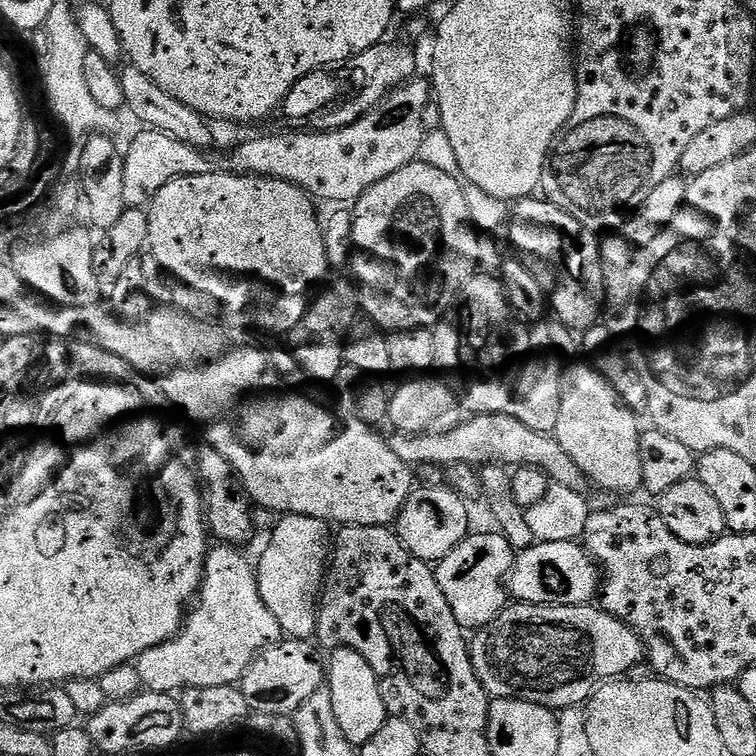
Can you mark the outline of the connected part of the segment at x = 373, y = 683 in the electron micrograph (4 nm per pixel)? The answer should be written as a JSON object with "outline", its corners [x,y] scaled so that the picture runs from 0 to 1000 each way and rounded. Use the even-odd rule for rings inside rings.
{"outline":[[[442,857],[438,858],[435,868],[439,869],[433,869],[431,873],[431,909],[437,913],[437,929],[442,929],[442,950],[447,955],[447,966],[452,966],[458,981],[463,981],[467,987],[489,981],[489,976],[495,976],[495,971],[505,966],[515,948],[505,929],[505,913],[500,907],[500,897],[495,886],[489,886],[489,876],[484,876],[484,870],[479,870],[479,865],[474,865],[467,857]]]}

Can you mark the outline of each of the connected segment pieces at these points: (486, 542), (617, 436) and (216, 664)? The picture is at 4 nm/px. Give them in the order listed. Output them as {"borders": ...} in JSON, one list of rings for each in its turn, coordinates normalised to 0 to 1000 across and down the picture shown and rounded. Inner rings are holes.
{"borders":[[[[660,701],[651,704],[626,702],[615,714],[606,717],[590,738],[585,738],[574,751],[579,775],[601,807],[601,817],[615,833],[642,831],[659,811],[673,803],[675,790],[669,776],[672,758],[683,741],[684,726],[669,717]]],[[[776,480],[762,481],[757,488],[750,488],[743,500],[743,542],[738,548],[738,563],[734,569],[735,582],[759,606],[759,616],[770,622],[774,636],[790,640],[804,651],[836,651],[845,647],[852,639],[849,611],[847,610],[847,579],[849,565],[844,557],[843,546],[835,545],[812,521],[812,511],[796,500]]],[[[282,724],[270,745],[270,769],[265,772],[262,798],[247,811],[243,829],[230,845],[214,849],[180,869],[177,877],[185,893],[185,903],[194,914],[237,918],[245,910],[316,906],[339,866],[351,862],[358,852],[370,851],[373,837],[368,817],[362,817],[352,796],[347,796],[339,751],[335,742],[332,746],[320,731],[316,724]]]]}

